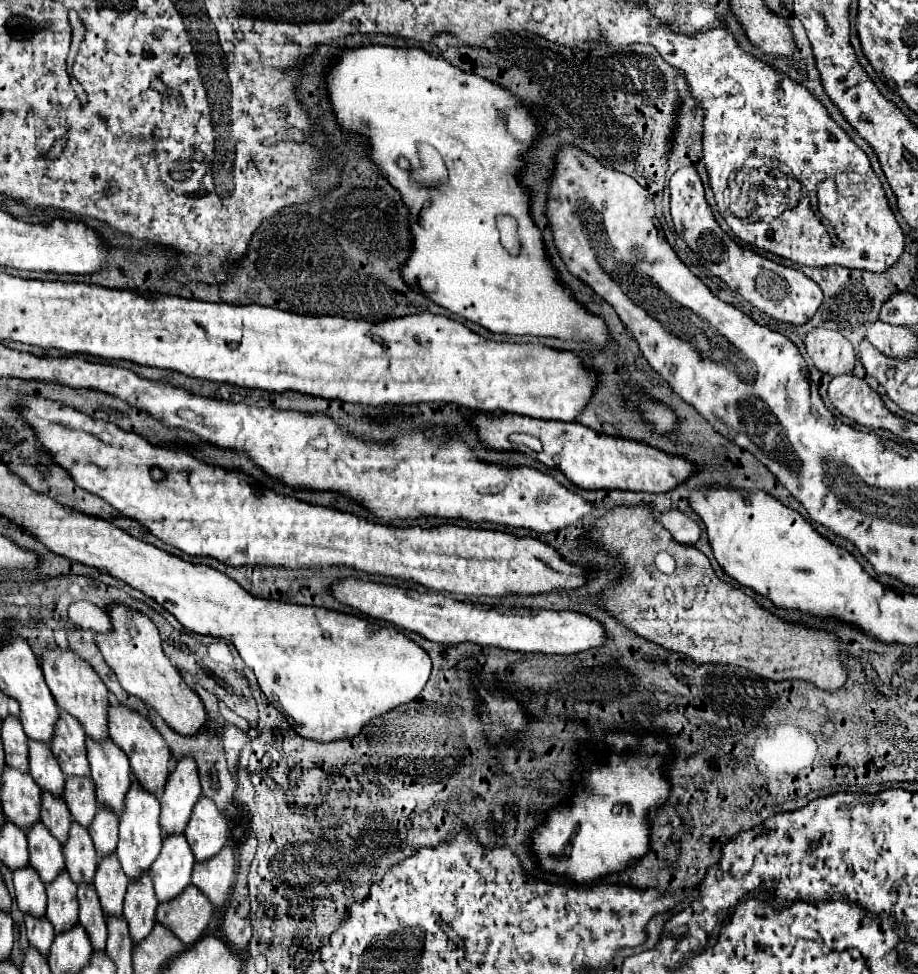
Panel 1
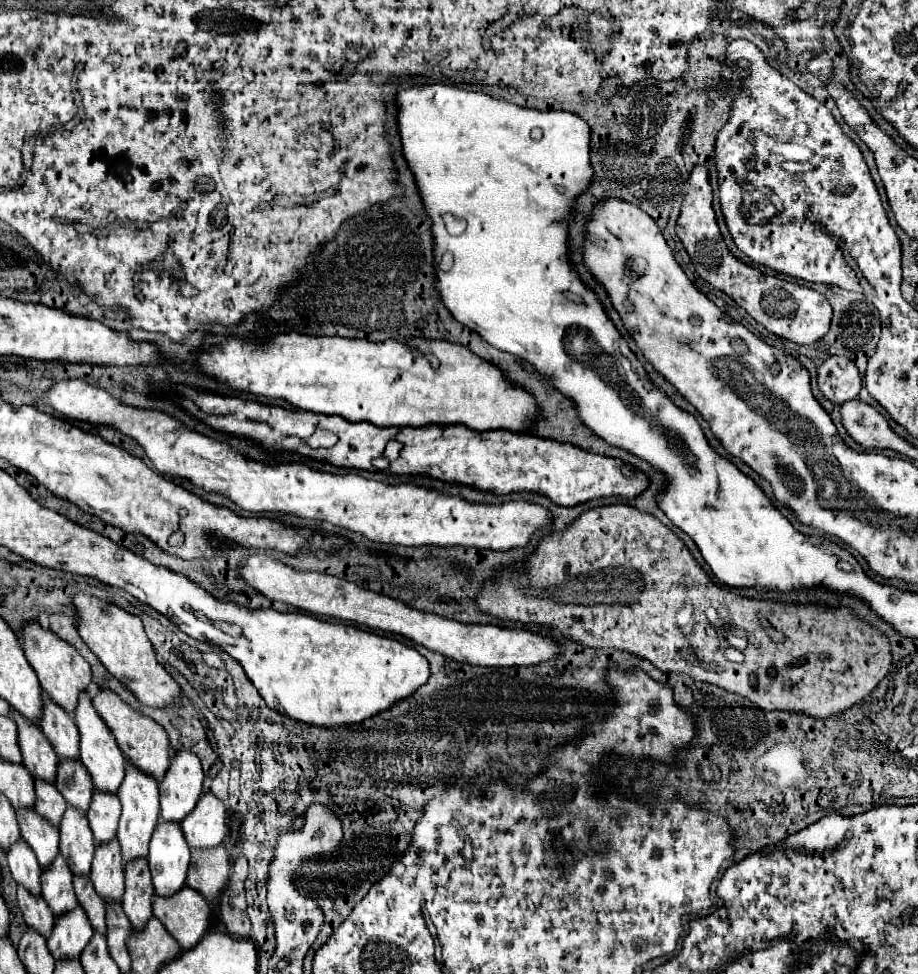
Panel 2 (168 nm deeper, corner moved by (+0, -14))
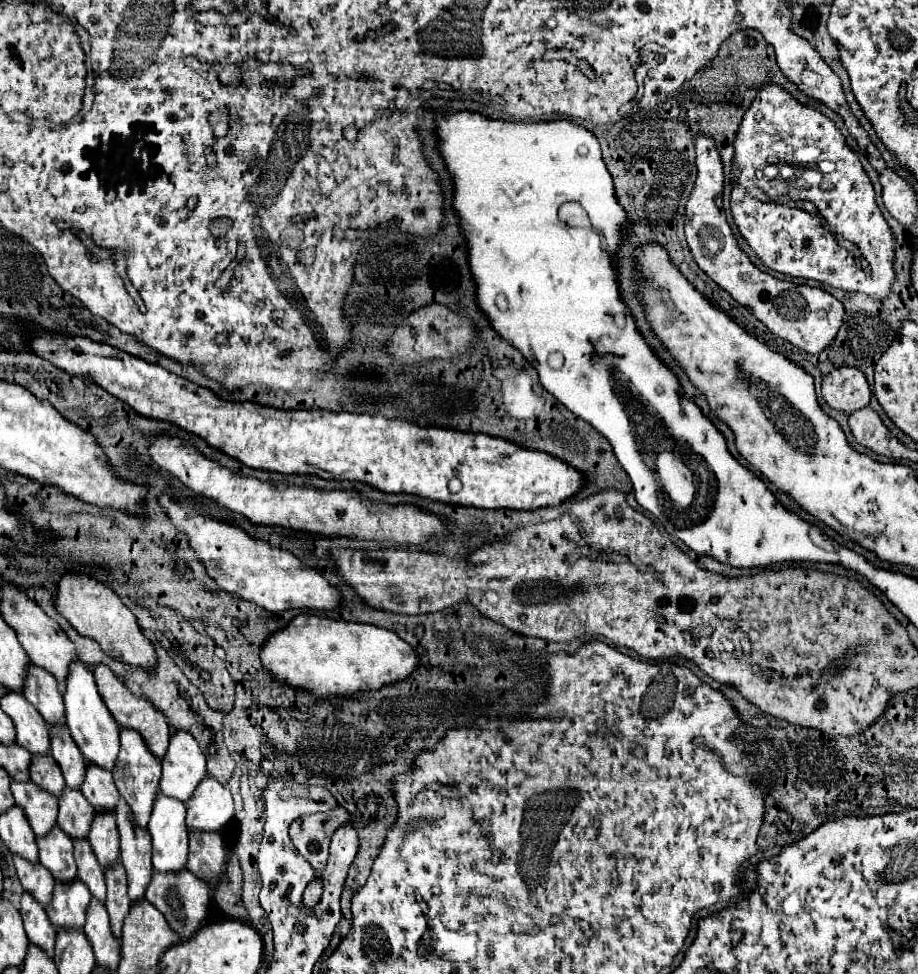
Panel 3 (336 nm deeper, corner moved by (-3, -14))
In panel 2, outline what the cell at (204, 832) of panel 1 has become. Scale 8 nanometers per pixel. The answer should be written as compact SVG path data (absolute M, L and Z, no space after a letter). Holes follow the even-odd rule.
M203 793L195 811L181 823L191 849L211 849L223 843L227 831L225 805L211 793Z

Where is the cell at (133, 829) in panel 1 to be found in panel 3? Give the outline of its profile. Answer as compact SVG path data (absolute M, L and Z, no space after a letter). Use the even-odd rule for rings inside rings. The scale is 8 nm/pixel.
M122 727L120 729L120 753L118 753L118 759L114 763L112 775L114 775L114 783L118 787L118 793L132 807L132 811L136 815L136 823L140 827L146 827L146 823L150 819L154 797L158 793L160 773L162 773L160 771L160 759L150 753L150 749L146 747L142 735L138 735L138 731L132 731L128 727Z

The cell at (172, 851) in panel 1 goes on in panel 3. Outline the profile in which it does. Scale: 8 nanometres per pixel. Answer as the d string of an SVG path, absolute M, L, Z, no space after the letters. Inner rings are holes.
M162 793L156 795L148 831L152 835L152 865L156 871L180 871L186 867L188 857L188 829L186 829L186 805L178 799L170 799Z

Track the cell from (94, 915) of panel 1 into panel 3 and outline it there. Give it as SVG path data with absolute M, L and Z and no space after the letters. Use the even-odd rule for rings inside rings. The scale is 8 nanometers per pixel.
M74 839L74 857L78 865L78 879L82 879L98 901L106 899L104 869L100 867L88 839Z

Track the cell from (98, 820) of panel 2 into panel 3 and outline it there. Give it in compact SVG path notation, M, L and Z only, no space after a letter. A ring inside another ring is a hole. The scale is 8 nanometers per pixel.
M88 761L86 777L84 777L80 791L86 795L86 799L92 803L92 807L96 811L114 809L120 799L118 789L114 787L112 773L108 769L102 769L102 767L90 763L90 761Z

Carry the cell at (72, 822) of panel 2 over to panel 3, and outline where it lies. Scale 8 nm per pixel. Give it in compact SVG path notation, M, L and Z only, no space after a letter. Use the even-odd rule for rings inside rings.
M68 785L60 793L60 813L58 825L70 837L88 837L90 823L94 817L94 807L86 803L86 797L78 789L70 789Z

